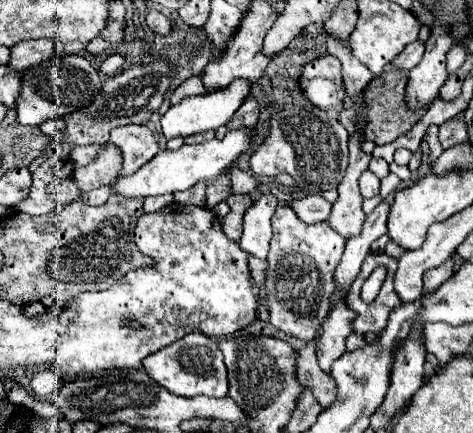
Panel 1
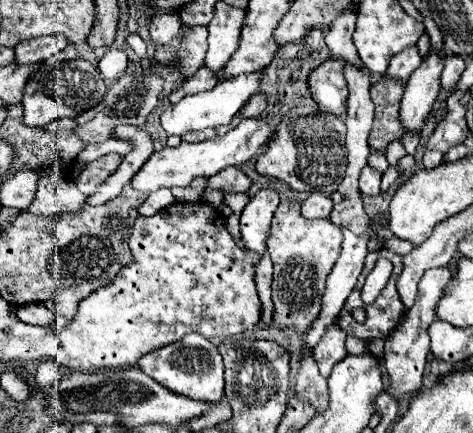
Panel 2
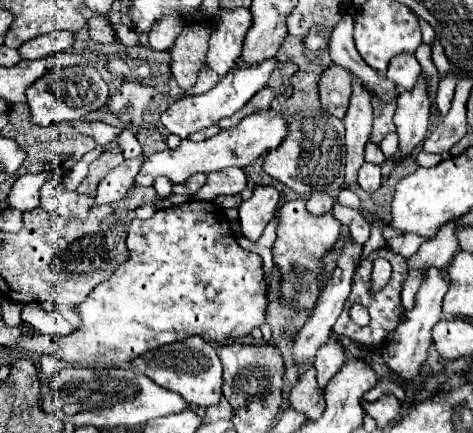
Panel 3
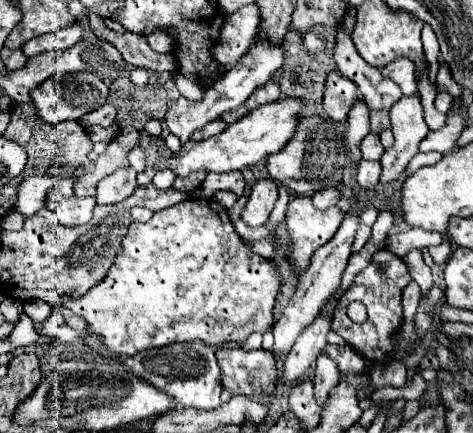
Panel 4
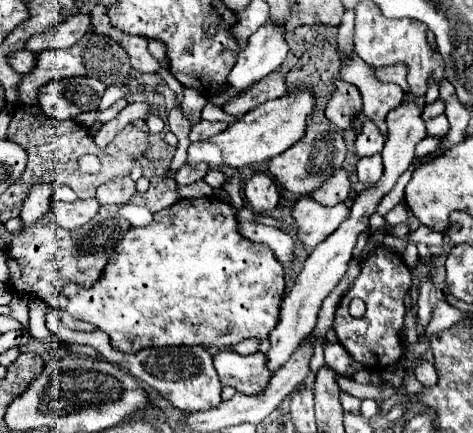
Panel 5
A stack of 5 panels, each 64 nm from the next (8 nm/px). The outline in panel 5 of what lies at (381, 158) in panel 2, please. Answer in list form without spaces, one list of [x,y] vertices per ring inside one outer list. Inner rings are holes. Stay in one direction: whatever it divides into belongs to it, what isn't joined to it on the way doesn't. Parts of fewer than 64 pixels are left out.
[[[364,118],[364,128],[360,128],[360,136],[356,136],[354,146],[356,146],[356,154],[360,158],[380,154],[384,148],[384,134],[380,132],[380,128],[374,122]]]

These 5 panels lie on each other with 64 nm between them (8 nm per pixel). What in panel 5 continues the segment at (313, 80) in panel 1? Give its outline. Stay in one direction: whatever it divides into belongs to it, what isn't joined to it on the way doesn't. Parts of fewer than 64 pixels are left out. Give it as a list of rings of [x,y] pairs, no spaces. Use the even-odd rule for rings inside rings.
[[[334,80],[336,92],[330,98],[326,106],[326,118],[340,130],[350,130],[352,128],[352,116],[356,112],[362,112],[362,96],[360,90],[344,80]]]

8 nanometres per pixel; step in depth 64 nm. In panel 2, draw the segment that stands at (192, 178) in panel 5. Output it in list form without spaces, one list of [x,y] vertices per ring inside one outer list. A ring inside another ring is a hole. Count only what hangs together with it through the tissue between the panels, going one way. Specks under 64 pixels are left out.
[[[196,178],[196,180],[192,180],[192,184],[188,188],[174,188],[172,194],[176,198],[180,198],[182,202],[198,202],[202,192],[204,192],[204,186],[206,186],[206,180],[204,178]]]

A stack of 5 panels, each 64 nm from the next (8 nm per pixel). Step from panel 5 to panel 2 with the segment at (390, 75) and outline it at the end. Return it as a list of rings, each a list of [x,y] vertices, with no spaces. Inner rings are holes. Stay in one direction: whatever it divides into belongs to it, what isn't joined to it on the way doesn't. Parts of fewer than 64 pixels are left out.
[[[412,46],[412,48],[406,48],[404,52],[396,54],[392,60],[390,60],[390,66],[386,70],[388,78],[392,80],[400,80],[402,84],[408,82],[408,76],[412,76],[412,72],[422,64],[422,58],[418,54],[418,48]]]

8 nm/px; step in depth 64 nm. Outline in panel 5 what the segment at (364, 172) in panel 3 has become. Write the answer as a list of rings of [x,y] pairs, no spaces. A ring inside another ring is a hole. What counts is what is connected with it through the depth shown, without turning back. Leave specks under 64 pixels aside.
[[[380,154],[358,160],[358,178],[364,186],[374,186],[380,180],[382,170],[384,170],[384,164],[380,160]]]

